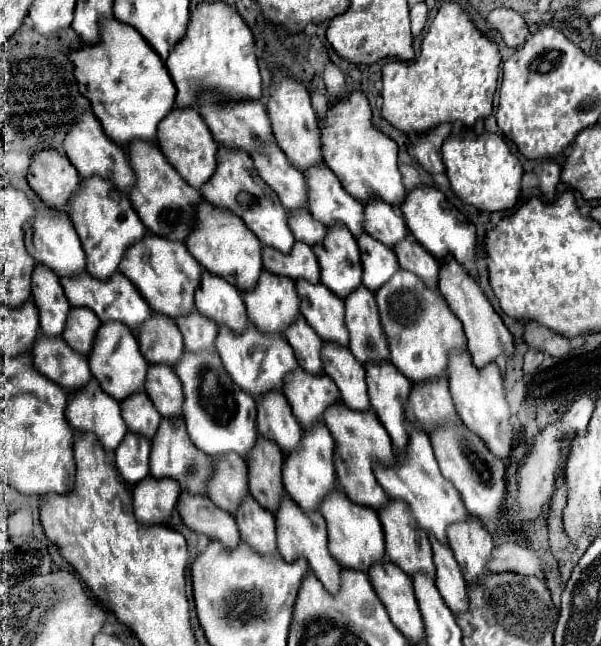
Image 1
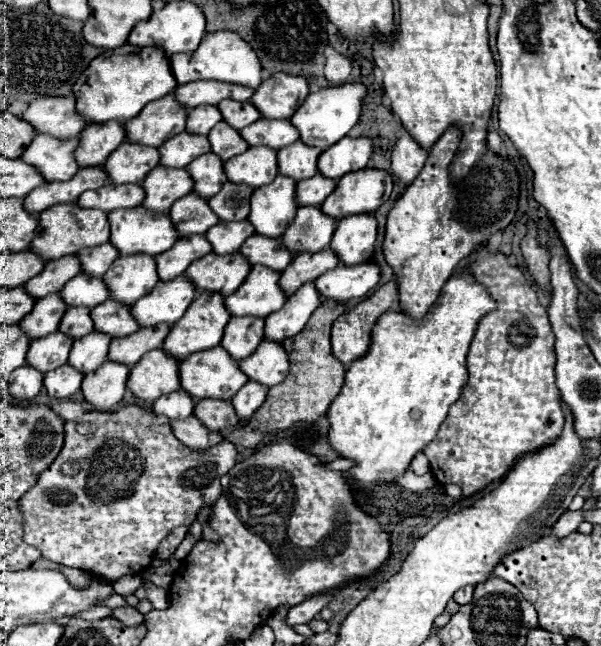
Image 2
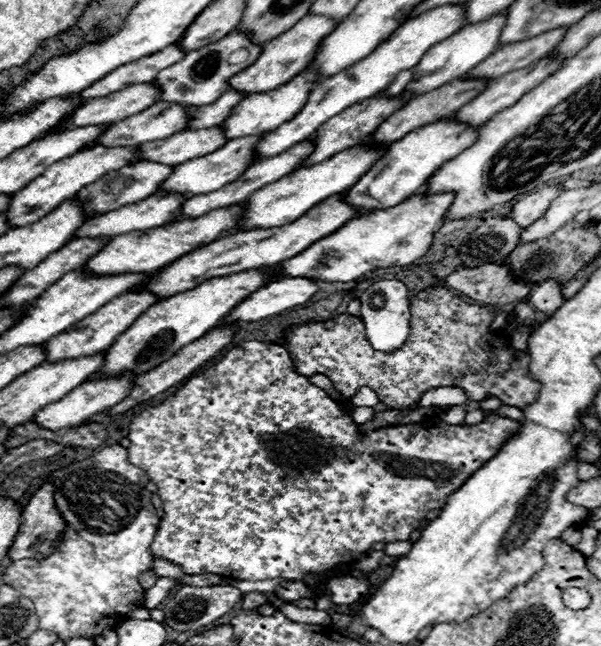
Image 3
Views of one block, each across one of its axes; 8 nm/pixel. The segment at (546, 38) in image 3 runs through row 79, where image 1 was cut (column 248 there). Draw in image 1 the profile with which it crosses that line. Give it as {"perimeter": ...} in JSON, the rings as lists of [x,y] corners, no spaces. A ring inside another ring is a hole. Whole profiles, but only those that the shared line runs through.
{"perimeter":[[[236,454],[214,460],[214,476],[208,482],[208,498],[230,516],[236,516],[236,510],[248,494],[248,464]]]}

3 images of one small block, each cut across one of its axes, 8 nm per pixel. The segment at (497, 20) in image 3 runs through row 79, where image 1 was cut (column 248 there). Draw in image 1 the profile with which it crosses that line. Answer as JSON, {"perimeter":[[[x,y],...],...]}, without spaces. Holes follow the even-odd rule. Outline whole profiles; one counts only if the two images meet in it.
{"perimeter":[[[184,352],[174,372],[184,386],[184,422],[192,442],[212,458],[222,458],[226,454],[248,458],[258,440],[256,402],[228,378],[220,358],[210,352]]]}

